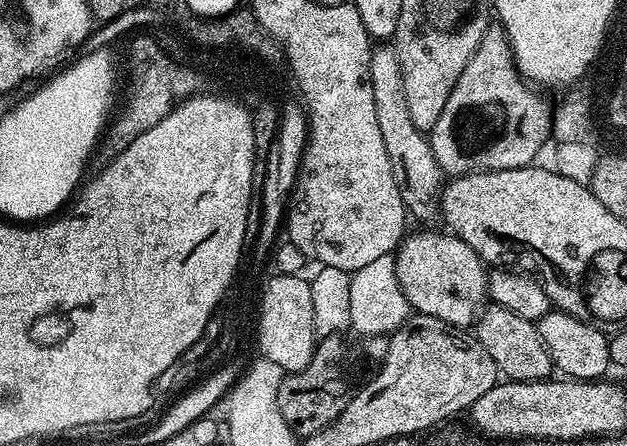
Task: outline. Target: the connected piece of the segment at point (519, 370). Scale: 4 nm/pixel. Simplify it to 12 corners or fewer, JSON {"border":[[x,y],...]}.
{"border":[[487,305],[476,341],[512,382],[555,373],[535,323]]}

